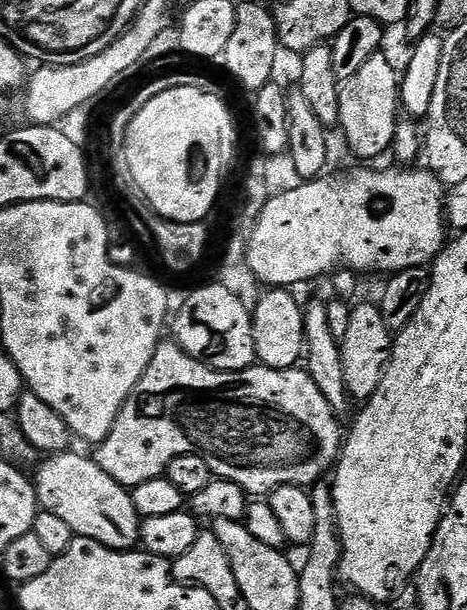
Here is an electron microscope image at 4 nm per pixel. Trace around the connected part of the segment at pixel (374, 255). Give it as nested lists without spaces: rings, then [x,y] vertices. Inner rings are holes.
[[[354,171],[339,179],[299,182],[291,191],[271,194],[246,240],[244,267],[270,289],[294,289],[297,283],[329,276],[343,267],[355,273],[393,273],[433,264],[448,242],[444,185],[433,171]]]

